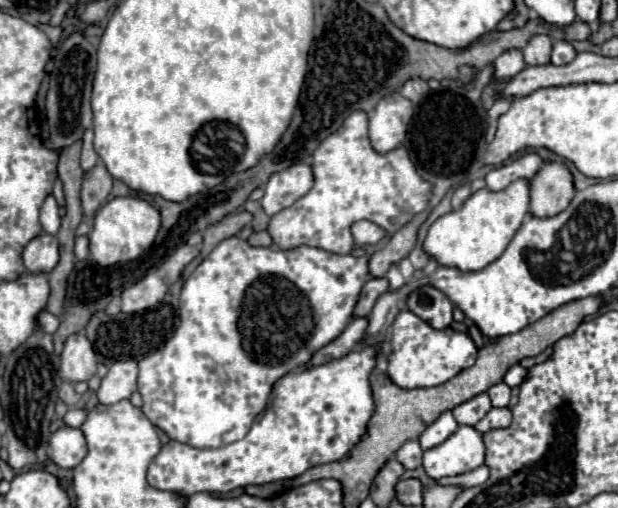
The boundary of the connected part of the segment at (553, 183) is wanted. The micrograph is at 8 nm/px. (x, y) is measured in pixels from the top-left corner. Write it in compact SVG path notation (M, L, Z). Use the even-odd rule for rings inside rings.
M545 162L531 178L529 214L549 218L563 212L575 196L573 176L561 162Z

